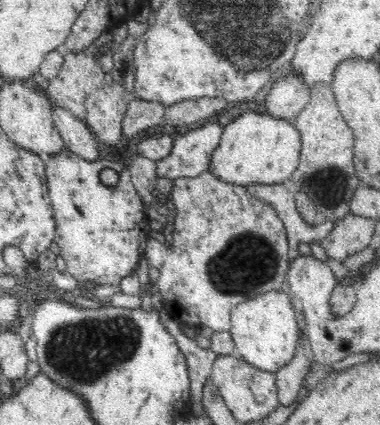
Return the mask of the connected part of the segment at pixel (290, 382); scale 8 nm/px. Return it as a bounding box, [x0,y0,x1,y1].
[274,333,315,406]

